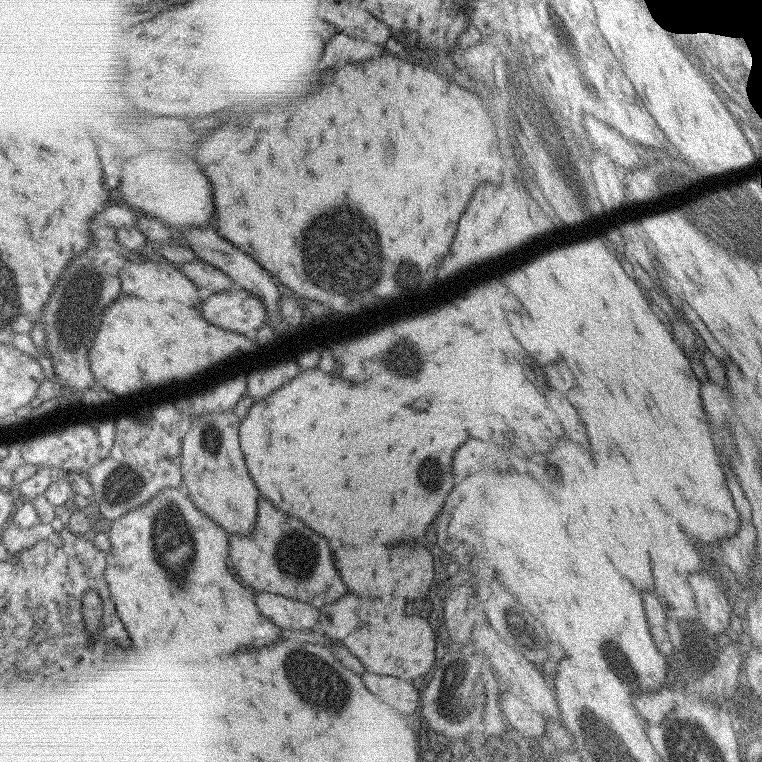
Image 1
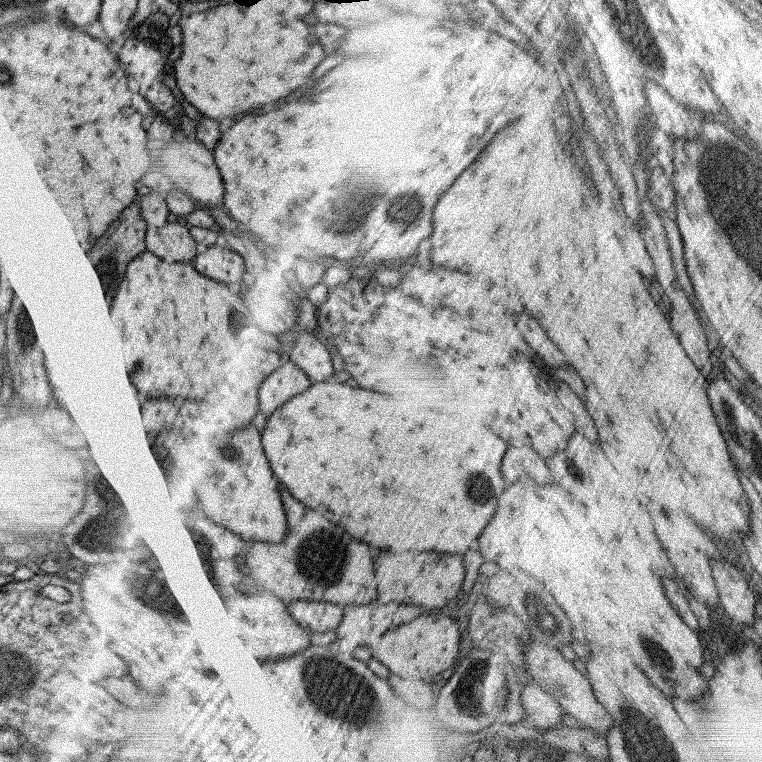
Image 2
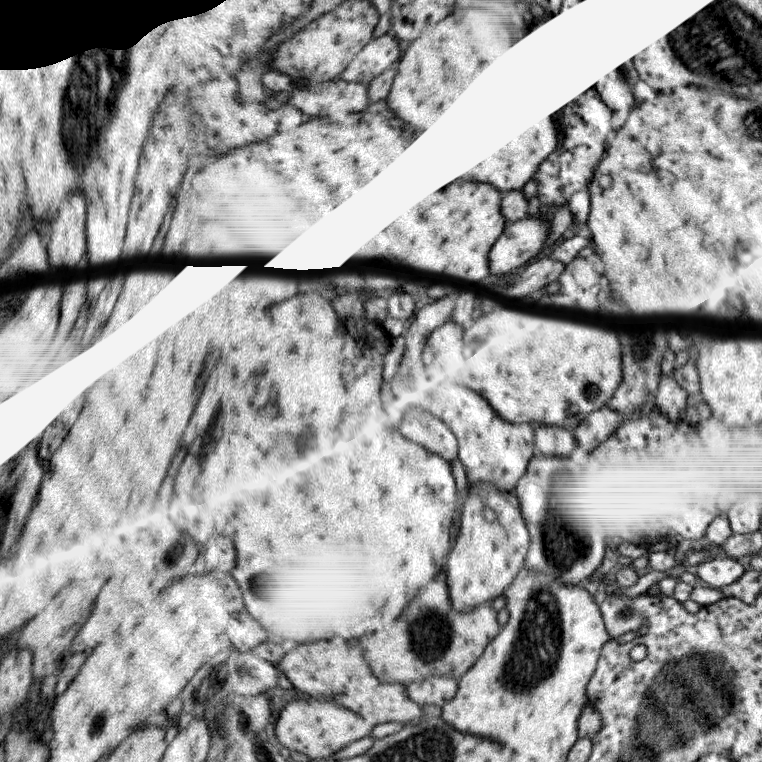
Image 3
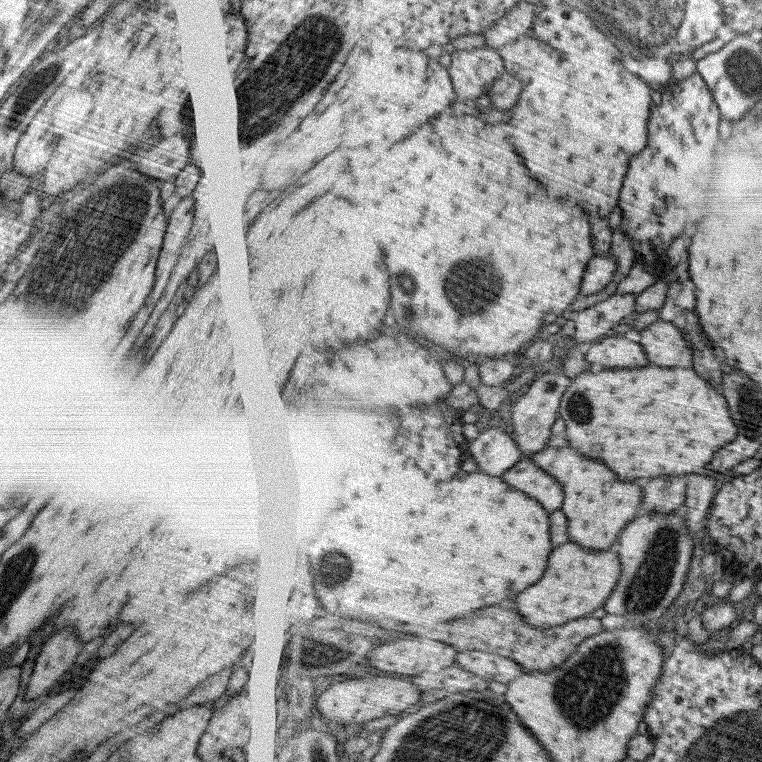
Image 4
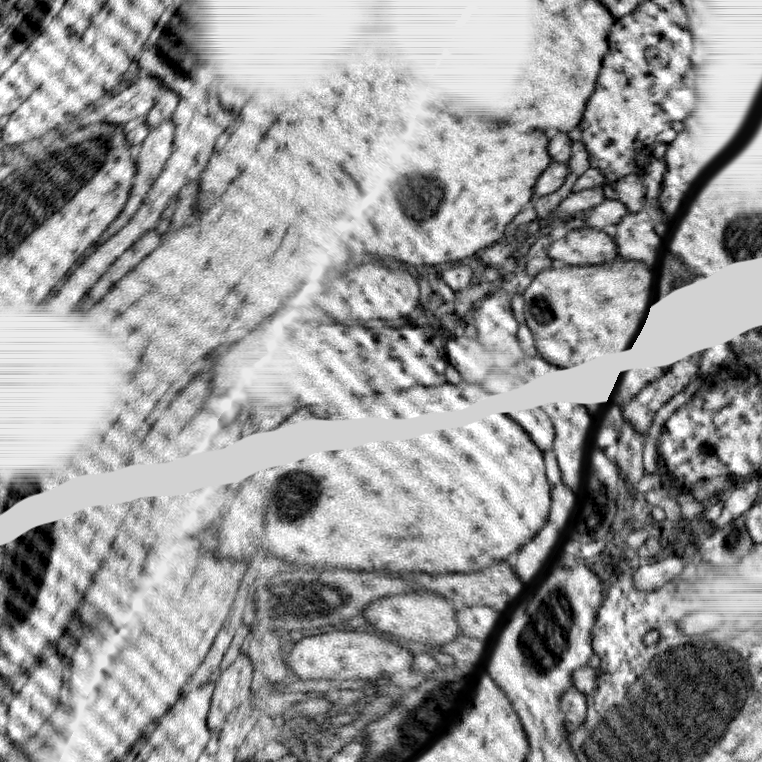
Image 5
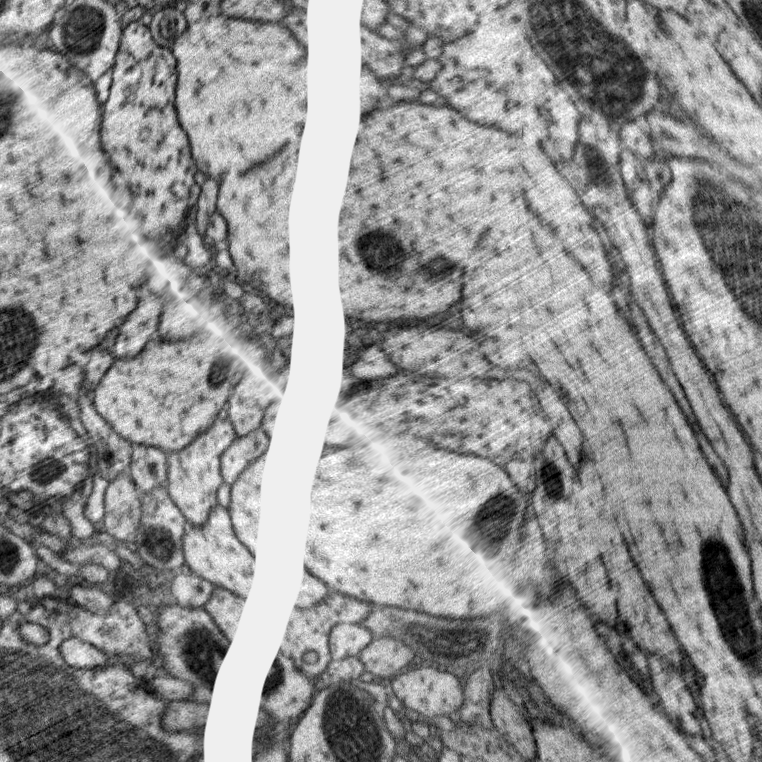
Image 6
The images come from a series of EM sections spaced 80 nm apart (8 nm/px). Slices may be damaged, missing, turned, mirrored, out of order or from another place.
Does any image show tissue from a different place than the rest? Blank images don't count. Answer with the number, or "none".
none

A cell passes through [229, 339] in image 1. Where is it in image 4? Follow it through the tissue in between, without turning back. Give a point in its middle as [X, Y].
[661, 420]

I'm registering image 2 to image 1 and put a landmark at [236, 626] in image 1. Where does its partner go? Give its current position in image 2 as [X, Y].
[255, 625]

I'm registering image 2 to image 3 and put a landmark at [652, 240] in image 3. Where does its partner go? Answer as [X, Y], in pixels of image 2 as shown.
[96, 175]

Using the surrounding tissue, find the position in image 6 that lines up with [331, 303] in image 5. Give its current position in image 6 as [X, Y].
[485, 355]

